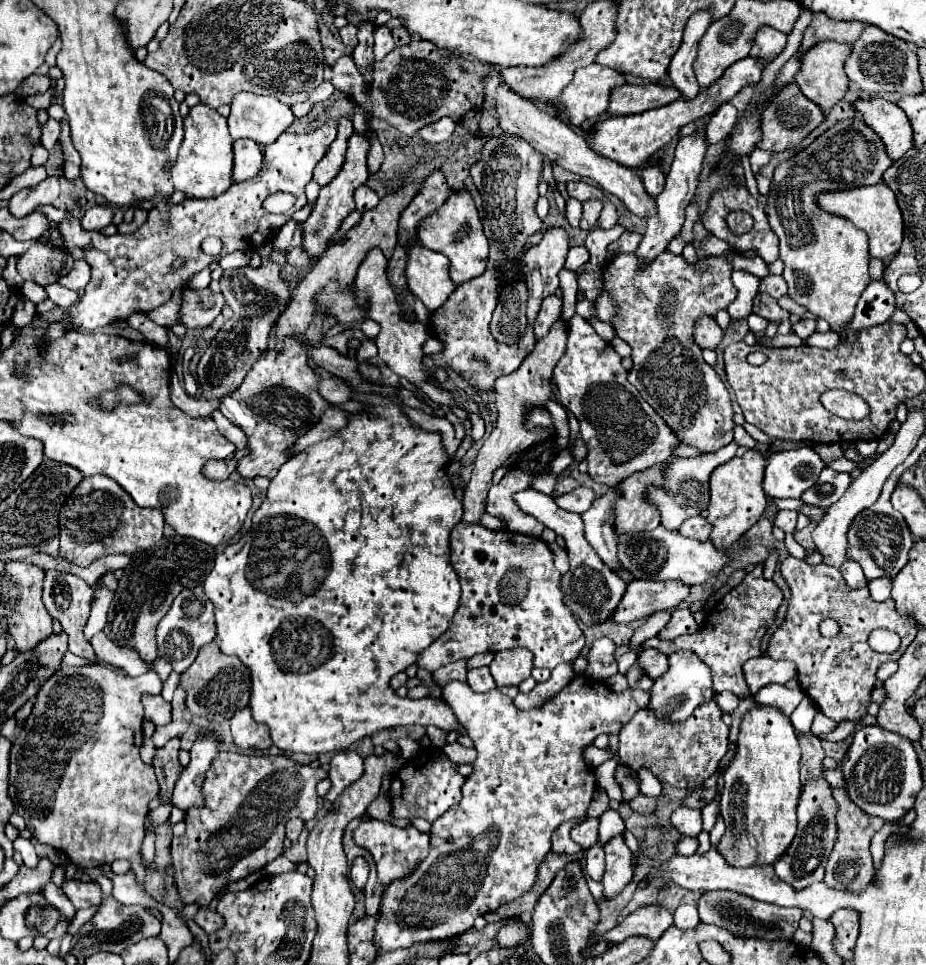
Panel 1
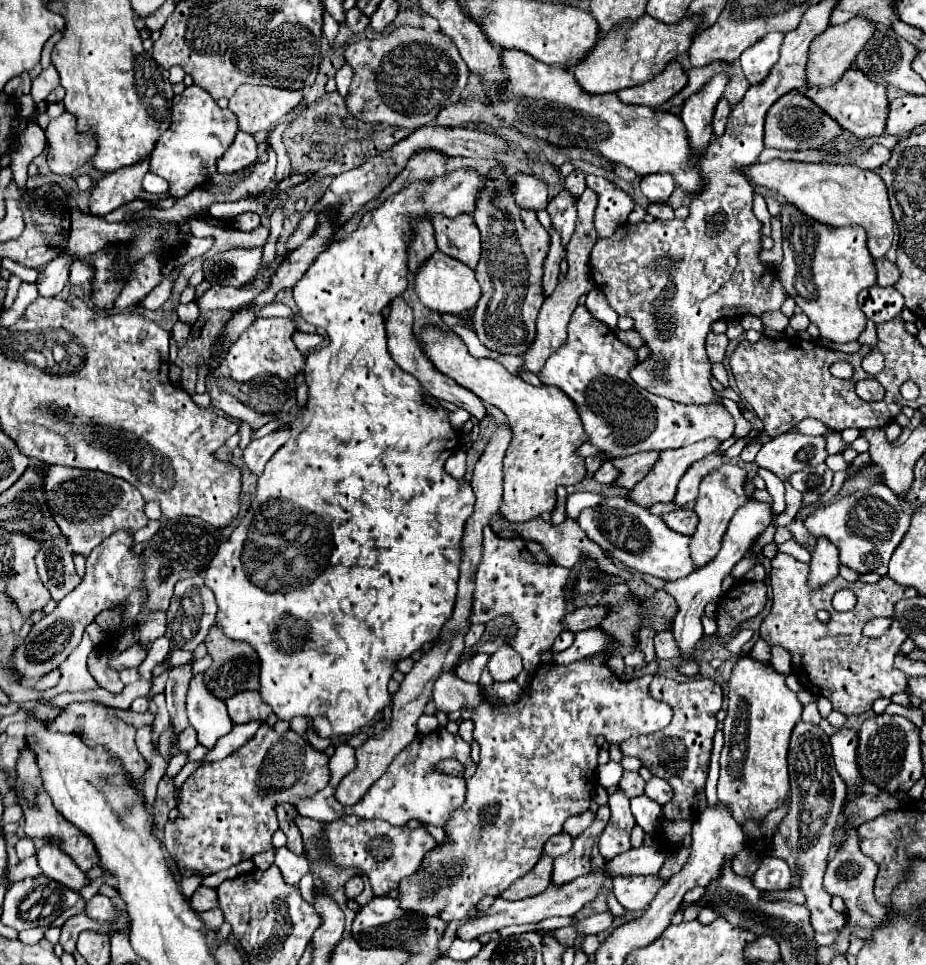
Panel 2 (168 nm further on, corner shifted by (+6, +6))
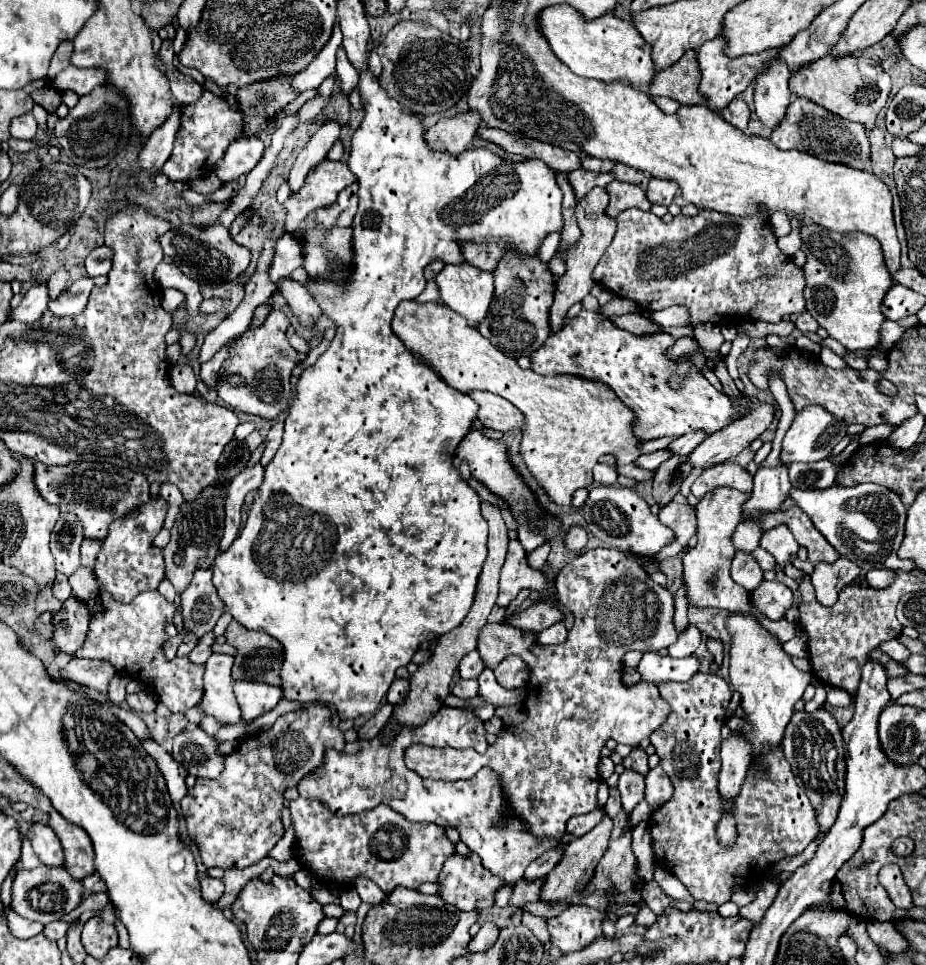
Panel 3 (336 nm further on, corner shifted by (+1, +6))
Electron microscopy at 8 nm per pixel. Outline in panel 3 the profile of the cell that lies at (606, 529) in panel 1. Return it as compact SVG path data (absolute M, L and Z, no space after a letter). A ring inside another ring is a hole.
M689 432L689 434L673 440L665 450L675 456L685 456L685 454L689 454L689 450L693 450L697 444L701 444L703 438L705 438L703 432Z

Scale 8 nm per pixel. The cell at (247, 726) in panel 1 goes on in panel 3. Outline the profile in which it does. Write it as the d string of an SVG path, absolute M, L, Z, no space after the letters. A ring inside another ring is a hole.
M235 682L233 686L243 720L251 722L257 716L273 710L281 700L281 688L259 682Z

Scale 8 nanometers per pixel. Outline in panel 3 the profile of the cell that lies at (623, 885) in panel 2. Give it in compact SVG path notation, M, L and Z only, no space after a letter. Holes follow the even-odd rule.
M641 900L641 902L637 902L637 906L639 906L639 912L637 912L637 918L635 918L635 922L639 924L639 926L651 926L655 920L657 920L657 916L655 916L655 912L653 910L649 910L649 906Z

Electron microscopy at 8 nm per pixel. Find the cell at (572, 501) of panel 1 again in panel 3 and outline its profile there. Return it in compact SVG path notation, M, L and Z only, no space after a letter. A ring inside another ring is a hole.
M663 450L653 452L653 454L641 454L641 456L637 458L637 466L645 468L645 470L655 470L655 468L657 468L661 462L665 462L669 456L671 456L671 454L669 454L669 452L663 452Z

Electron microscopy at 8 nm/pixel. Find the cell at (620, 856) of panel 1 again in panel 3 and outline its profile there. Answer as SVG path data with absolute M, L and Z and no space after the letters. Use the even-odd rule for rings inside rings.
M625 770L619 778L619 792L621 792L621 804L623 804L623 810L627 814L627 824L625 824L625 830L631 828L631 812L633 808L643 800L643 790L645 790L645 778L637 772L631 772L631 770Z

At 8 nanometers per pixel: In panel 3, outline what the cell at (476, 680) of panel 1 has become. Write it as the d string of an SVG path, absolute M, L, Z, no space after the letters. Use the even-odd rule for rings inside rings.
M477 650L469 652L467 656L463 656L461 666L459 666L461 678L465 678L465 680L477 680L483 670L485 670L485 664L483 664L483 658L479 656Z

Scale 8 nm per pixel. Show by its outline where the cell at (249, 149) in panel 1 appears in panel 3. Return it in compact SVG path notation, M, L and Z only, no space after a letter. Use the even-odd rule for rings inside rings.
M241 136L225 150L223 158L215 166L215 174L221 182L237 180L239 176L251 172L251 168L261 160L263 150L259 136Z

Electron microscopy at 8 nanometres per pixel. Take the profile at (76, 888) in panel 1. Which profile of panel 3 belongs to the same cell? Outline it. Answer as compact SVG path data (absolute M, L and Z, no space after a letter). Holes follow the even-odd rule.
M33 824L31 830L25 834L25 838L31 840L35 854L39 856L39 860L45 866L63 866L65 858L63 858L63 850L59 844L57 834L43 824Z

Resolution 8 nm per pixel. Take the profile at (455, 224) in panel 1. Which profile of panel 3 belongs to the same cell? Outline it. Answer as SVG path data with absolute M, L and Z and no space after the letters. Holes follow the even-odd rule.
M461 242L461 254L471 266L493 272L503 252L497 242Z

